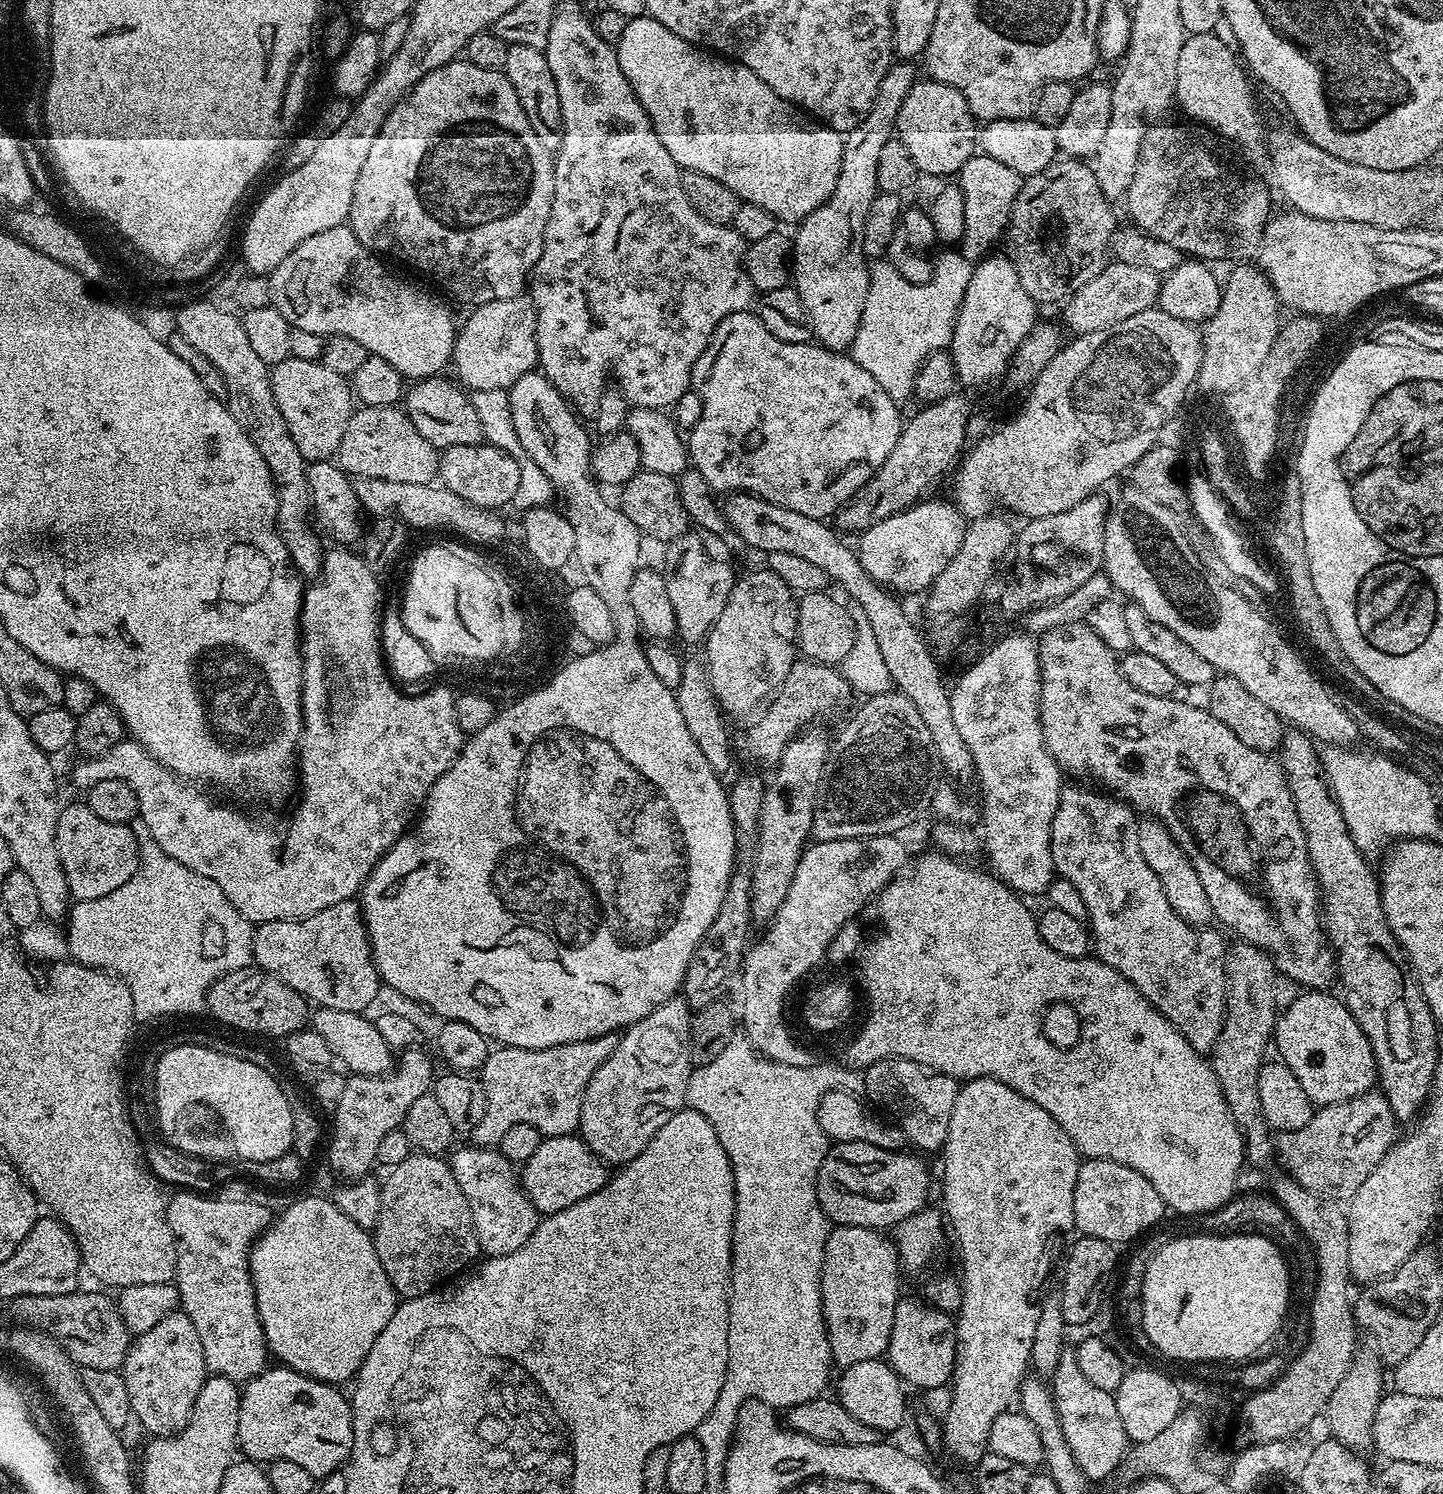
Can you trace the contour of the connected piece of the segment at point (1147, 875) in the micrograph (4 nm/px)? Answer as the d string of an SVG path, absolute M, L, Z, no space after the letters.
M1083 783L1061 787L1058 810L1050 830L1052 867L1059 879L1070 882L1082 894L1086 923L1090 929L1090 944L1095 959L1118 970L1150 1003L1180 1031L1182 1038L1201 1054L1211 1053L1222 1030L1226 1006L1224 953L1226 943L1212 926L1188 924L1166 902L1158 874L1146 866L1138 847L1138 816L1129 804L1104 790L1083 788Z

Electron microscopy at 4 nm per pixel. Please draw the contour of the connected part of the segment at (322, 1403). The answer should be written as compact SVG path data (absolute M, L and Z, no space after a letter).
M265 1367L259 1376L243 1385L236 1435L239 1451L257 1462L289 1460L317 1478L343 1469L354 1446L349 1397L323 1380L303 1376L292 1368L275 1367Z

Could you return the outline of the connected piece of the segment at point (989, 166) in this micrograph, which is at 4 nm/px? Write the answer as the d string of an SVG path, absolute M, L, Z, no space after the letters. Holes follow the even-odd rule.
M983 154L971 156L958 173L958 187L964 196L964 228L958 250L968 261L979 263L989 255L992 246L1005 235L1014 199L1024 185L1022 177L1010 166ZM960 180L960 181L959 181Z

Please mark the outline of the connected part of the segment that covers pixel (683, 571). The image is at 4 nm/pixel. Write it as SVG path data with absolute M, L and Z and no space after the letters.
M689 530L667 543L662 572L668 598L676 616L677 637L688 644L699 645L725 609L732 593L736 573L725 539L713 538L709 532Z

